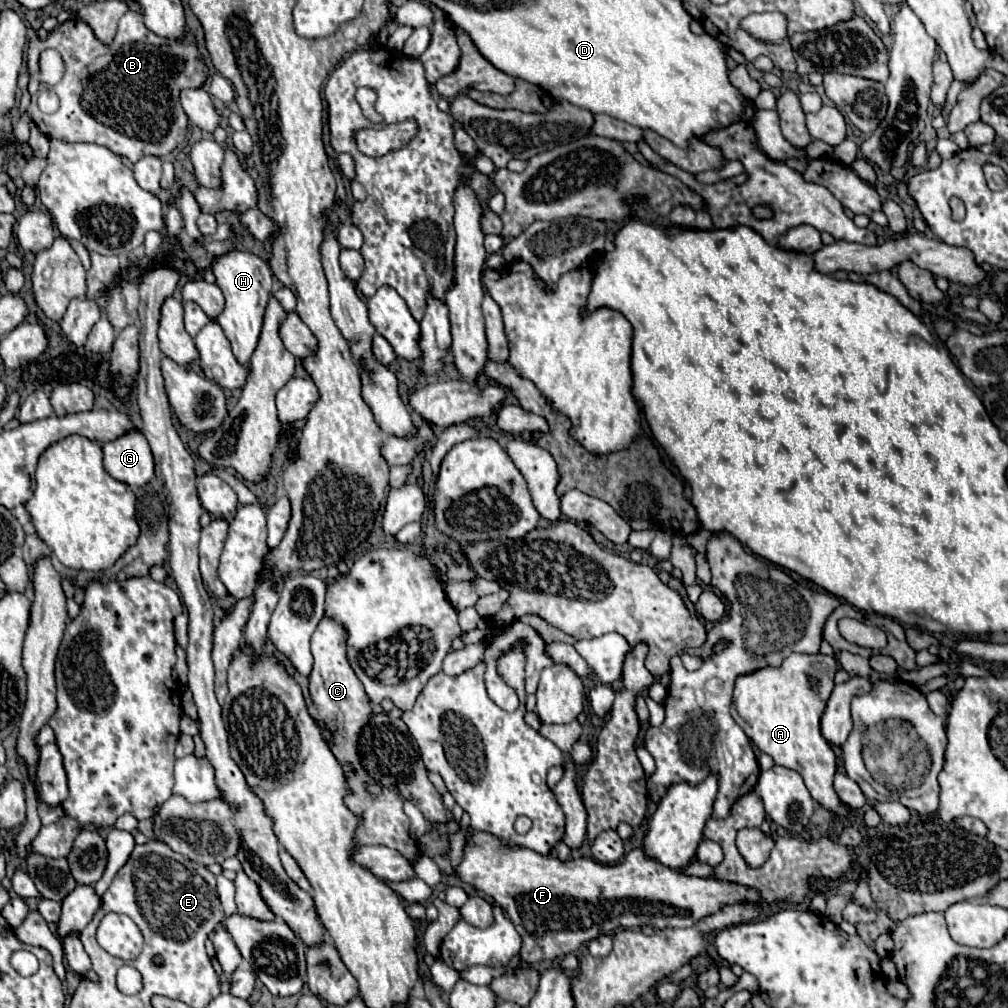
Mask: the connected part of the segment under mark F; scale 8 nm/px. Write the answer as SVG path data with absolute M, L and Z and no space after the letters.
M466 830L464 850L460 864L454 868L454 876L464 884L474 886L476 890L490 896L500 908L506 910L508 918L514 922L518 934L522 936L522 958L526 964L562 958L580 944L594 940L600 934L614 932L616 928L632 926L652 926L652 928L686 928L696 924L700 918L714 914L724 904L734 902L760 902L756 890L744 888L740 884L724 882L718 878L694 878L682 872L670 870L668 866L648 858L642 848L632 850L618 866L602 866L590 858L570 858L558 860L552 856L536 854L524 846L512 846L510 842L500 842L494 834Z

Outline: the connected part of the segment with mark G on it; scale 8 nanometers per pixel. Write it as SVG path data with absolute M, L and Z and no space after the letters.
M140 430L102 446L106 472L130 488L140 488L154 478L154 460L148 440Z

